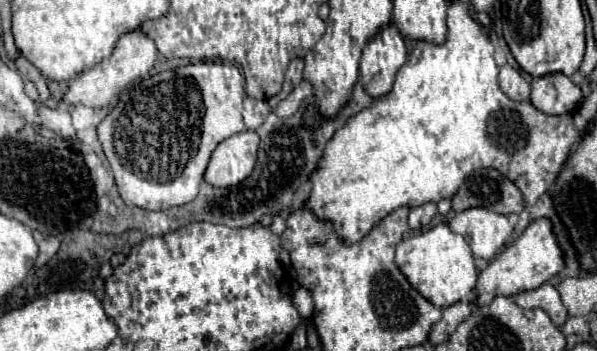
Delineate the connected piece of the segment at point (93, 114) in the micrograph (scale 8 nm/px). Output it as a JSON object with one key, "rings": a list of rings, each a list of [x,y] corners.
{"rings":[[[141,31],[127,33],[127,37],[123,37],[123,41],[115,45],[111,57],[107,57],[105,61],[101,61],[91,69],[85,69],[71,81],[61,82],[61,104],[55,104],[54,108],[49,107],[49,109],[57,109],[71,115],[73,127],[77,131],[77,139],[79,139],[79,131],[87,131],[87,129],[97,131],[100,122],[117,105],[119,93],[127,85],[135,83],[139,77],[147,75],[155,65],[155,59],[157,59],[157,49],[149,37],[145,37]]]}

